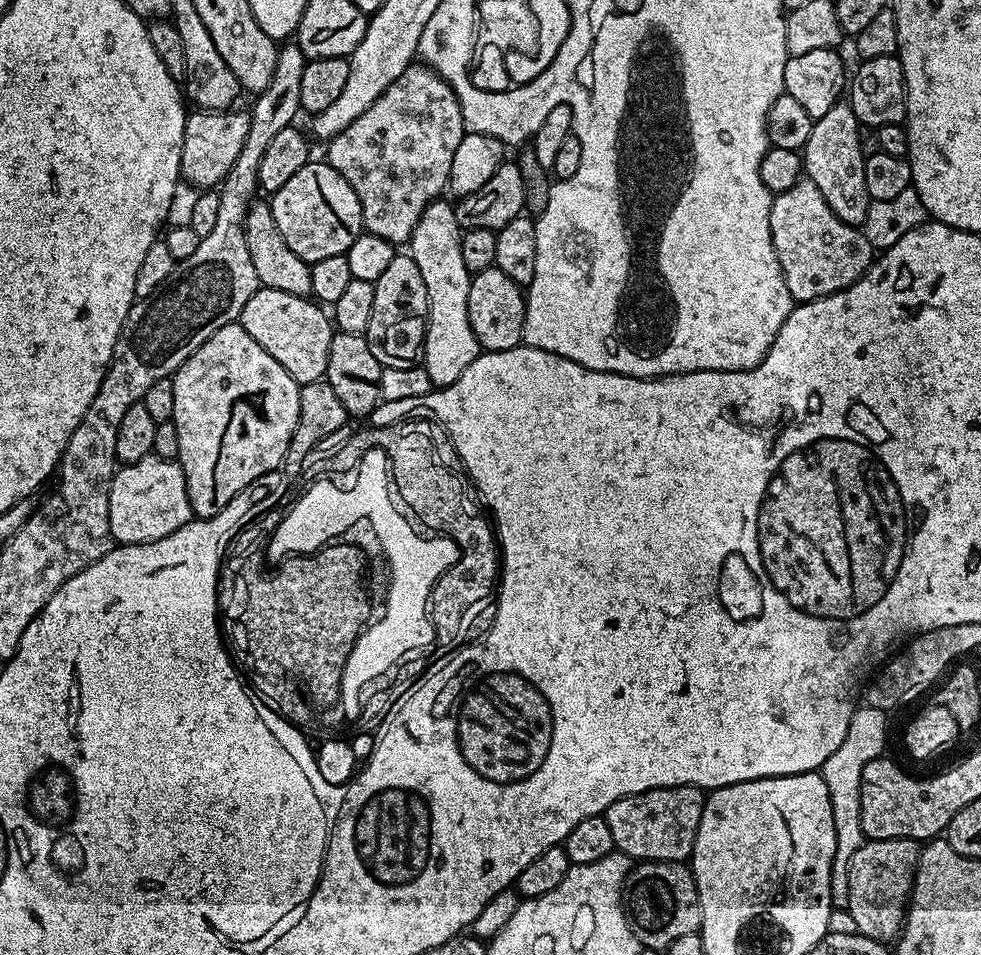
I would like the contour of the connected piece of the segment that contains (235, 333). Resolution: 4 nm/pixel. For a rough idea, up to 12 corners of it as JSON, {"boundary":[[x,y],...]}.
{"boundary":[[238,322],[175,376],[193,517],[285,463],[300,385]]}

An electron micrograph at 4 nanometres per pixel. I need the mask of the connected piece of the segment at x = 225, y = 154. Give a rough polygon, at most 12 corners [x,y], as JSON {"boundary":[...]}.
{"boundary":[[240,106],[192,110],[180,174],[196,190],[223,184],[250,131]]}

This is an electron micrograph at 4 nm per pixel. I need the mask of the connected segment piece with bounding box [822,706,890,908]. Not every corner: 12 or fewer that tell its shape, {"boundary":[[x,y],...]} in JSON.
{"boundary":[[857,707],[822,775],[834,814],[833,908],[850,902],[865,842],[862,770],[888,744],[889,713]]}

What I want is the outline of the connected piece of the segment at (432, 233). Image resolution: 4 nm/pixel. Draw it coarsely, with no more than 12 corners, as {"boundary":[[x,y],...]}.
{"boundary":[[455,207],[422,210],[410,258],[428,291],[422,366],[453,384],[482,351]]}

